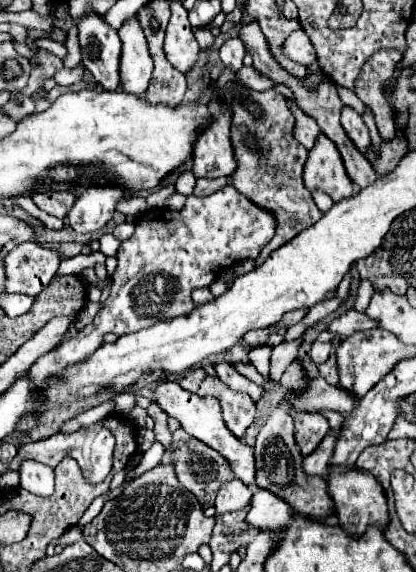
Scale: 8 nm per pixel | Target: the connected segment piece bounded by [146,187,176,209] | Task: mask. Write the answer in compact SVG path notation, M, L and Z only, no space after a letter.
M160 187L158 191L150 193L150 195L146 197L146 205L148 205L148 209L160 209L160 207L164 207L166 197L168 197L170 193L174 193L174 191L176 191L174 187Z

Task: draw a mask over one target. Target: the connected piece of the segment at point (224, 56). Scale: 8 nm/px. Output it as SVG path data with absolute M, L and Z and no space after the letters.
M238 37L228 39L220 47L220 59L222 59L224 67L238 71L242 67L242 59L244 59L244 43Z

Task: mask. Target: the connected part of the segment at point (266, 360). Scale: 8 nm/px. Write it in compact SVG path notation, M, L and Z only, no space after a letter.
M263 345L251 349L251 352L248 354L250 362L265 379L269 379L271 353L272 348Z

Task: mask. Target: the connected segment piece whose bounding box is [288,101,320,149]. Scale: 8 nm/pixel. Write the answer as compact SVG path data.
M288 101L288 107L292 109L294 117L296 117L296 131L294 137L296 141L300 141L306 149L312 149L318 135L320 135L320 127L316 125L316 121L312 117L308 117L300 107L296 107L292 101Z

